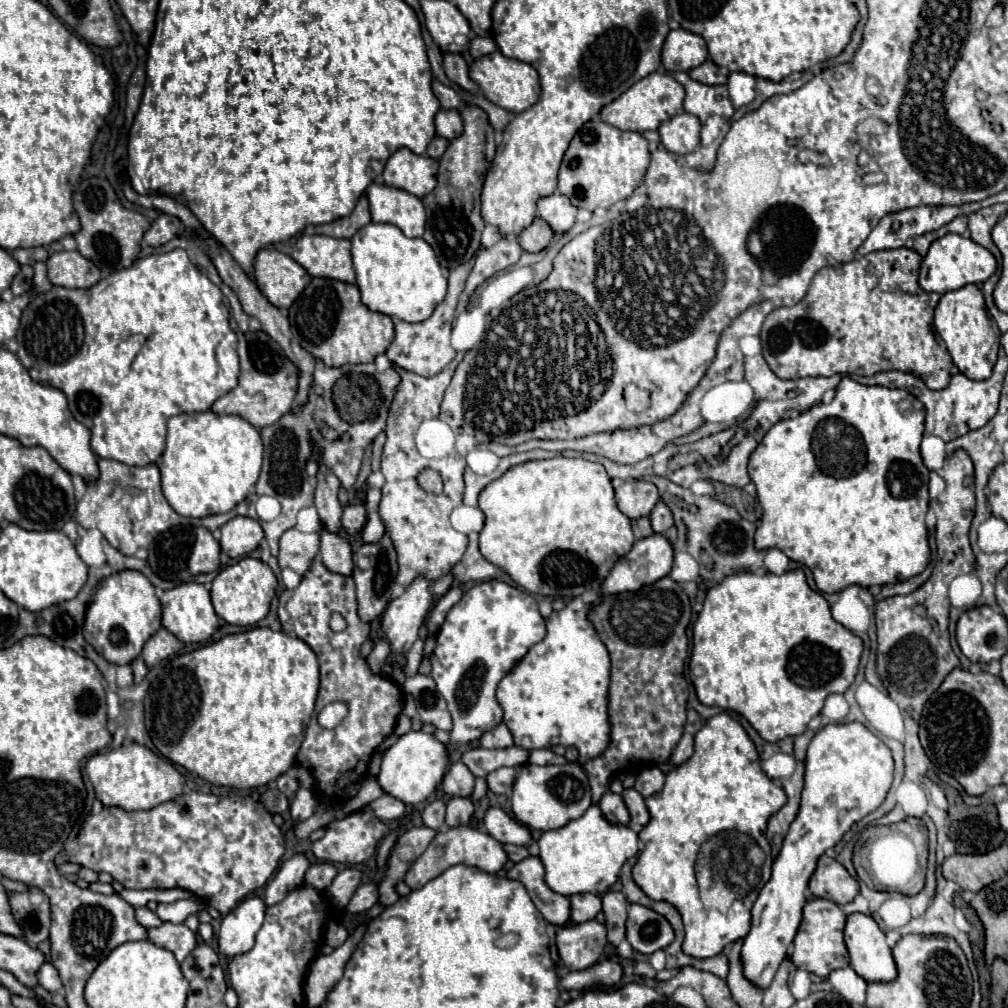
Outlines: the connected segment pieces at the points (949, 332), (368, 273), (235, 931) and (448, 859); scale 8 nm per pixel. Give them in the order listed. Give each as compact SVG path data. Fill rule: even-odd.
M974 284L946 292L940 298L934 310L934 328L964 376L968 376L970 380L986 380L992 374L992 366L996 364L1000 348L1000 330L986 310L982 292Z
M370 222L352 236L352 258L362 302L380 314L404 322L426 320L444 300L448 280L424 238L406 238L394 224Z
M250 896L222 918L218 948L226 958L234 958L252 950L256 932L264 922L264 912L264 900L258 896Z
M460 826L460 828L446 828L442 832L438 832L434 836L434 842L428 846L428 850L424 850L424 854L412 864L412 868L406 872L404 882L414 890L414 888L422 888L428 880L436 878L440 872L444 872L448 866L454 864L466 864L466 866L476 866L488 874L496 874L504 862L506 862L506 852L502 850L502 844L496 842L490 834L478 830L478 828L470 828L470 826Z

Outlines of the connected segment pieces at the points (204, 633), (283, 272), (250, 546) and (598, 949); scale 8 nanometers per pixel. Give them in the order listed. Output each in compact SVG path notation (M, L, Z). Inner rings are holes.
M184 582L180 586L174 586L172 590L166 590L160 598L162 608L164 608L164 616L162 616L162 626L168 628L168 632L172 632L174 636L180 636L180 640L184 642L204 642L208 640L220 620L212 608L210 602L210 592L204 588L204 584L198 582Z
M262 248L254 258L254 280L270 304L276 308L290 308L308 286L310 274L290 256Z
M236 516L222 526L220 546L230 558L242 558L260 546L264 530L250 516Z
M598 920L562 926L556 932L556 946L568 970L584 970L598 962L606 946L606 928Z

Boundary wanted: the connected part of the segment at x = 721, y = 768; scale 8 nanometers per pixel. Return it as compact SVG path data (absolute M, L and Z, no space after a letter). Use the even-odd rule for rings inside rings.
M724 712L712 716L696 732L694 754L688 762L666 774L662 792L646 800L650 822L638 834L644 850L632 868L632 878L648 898L664 900L680 912L686 930L682 944L684 954L692 958L712 958L728 944L746 938L750 930L752 902L760 888L768 882L772 868L770 844L765 835L768 818L784 804L784 790L762 772L760 756L746 730ZM726 830L738 830L748 836L730 836ZM704 844L730 846L732 850L728 876L734 876L732 880L740 888L740 906L728 910L726 914L718 910L704 910L698 894L694 864L698 850ZM754 888L758 888L758 892L752 892Z

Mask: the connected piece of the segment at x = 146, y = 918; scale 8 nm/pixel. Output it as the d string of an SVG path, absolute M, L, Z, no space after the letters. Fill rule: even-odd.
M146 906L138 908L138 922L140 922L144 928L156 928L156 926L162 924L160 918L156 916L156 912L152 912L152 910L146 908Z

